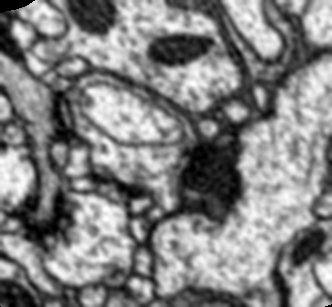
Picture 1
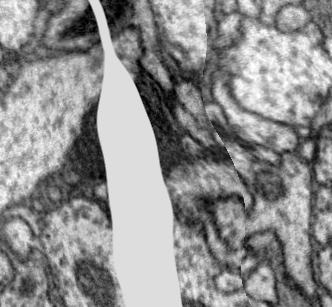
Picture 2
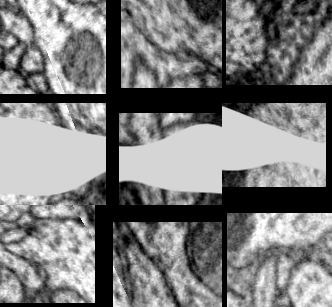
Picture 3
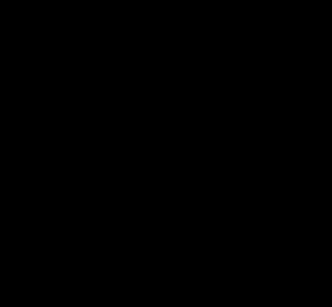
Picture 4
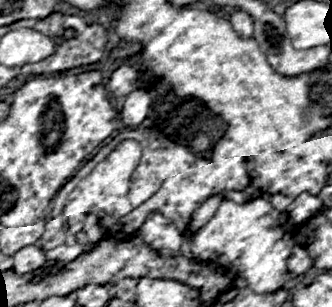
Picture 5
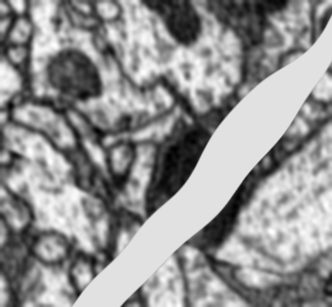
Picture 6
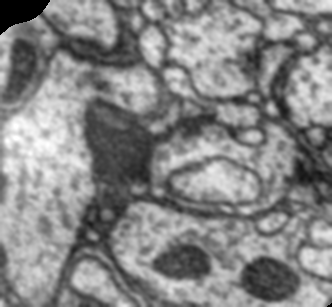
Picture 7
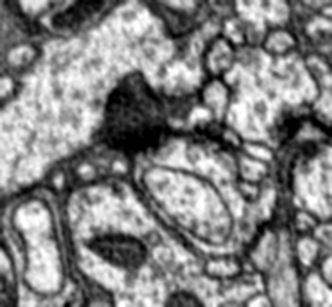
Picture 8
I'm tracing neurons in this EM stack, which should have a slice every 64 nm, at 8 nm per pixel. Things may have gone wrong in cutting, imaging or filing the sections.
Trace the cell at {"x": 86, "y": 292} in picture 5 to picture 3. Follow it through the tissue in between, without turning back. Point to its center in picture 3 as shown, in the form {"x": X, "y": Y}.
{"x": 31, "y": 62}

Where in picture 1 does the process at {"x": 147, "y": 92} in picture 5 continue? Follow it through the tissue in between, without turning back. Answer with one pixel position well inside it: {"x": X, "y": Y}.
{"x": 209, "y": 127}

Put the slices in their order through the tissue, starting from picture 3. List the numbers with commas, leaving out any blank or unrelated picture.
3, 6, 2, 7, 8, 1, 5

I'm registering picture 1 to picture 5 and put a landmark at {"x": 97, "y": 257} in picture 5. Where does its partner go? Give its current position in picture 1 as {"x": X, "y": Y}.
{"x": 37, "y": 99}

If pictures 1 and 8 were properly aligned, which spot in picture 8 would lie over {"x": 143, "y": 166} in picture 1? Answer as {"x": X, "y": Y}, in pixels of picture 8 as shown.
{"x": 192, "y": 150}

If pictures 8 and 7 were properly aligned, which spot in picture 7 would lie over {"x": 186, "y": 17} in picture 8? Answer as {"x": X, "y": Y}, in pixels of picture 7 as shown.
{"x": 109, "y": 28}

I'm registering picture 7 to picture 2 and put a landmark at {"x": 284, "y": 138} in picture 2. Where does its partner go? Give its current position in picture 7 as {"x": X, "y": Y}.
{"x": 247, "y": 109}

